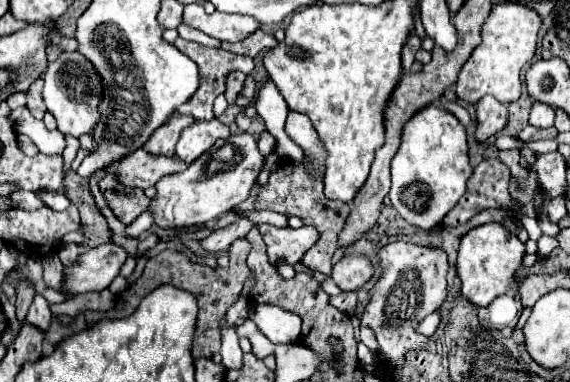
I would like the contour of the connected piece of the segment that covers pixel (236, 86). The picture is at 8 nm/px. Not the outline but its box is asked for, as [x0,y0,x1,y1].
[224,73,246,103]

